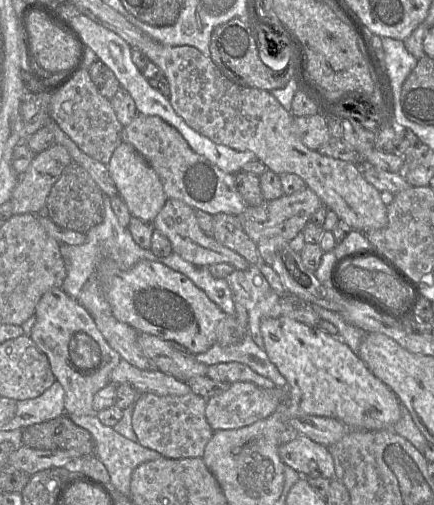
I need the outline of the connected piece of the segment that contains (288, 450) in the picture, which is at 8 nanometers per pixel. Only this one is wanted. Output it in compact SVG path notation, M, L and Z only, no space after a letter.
M300 433L294 440L280 444L278 453L283 463L301 476L310 475L311 470L323 466L320 476L331 480L335 478L335 465L329 448L306 435Z

